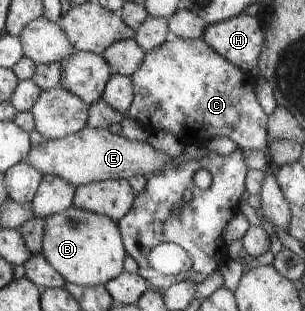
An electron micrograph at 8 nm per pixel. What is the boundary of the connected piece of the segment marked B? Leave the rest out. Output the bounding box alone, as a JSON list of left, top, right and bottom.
[41,206,127,287]

